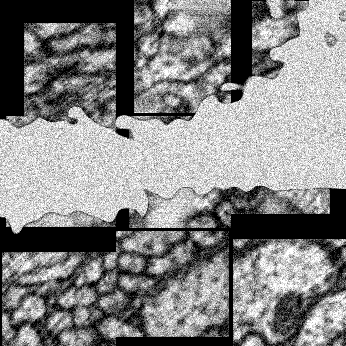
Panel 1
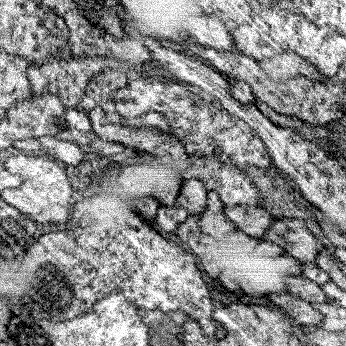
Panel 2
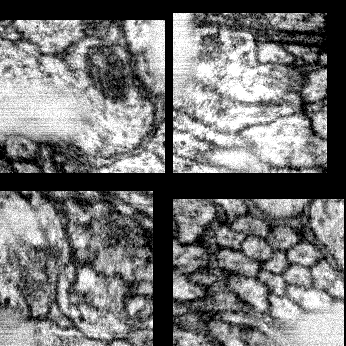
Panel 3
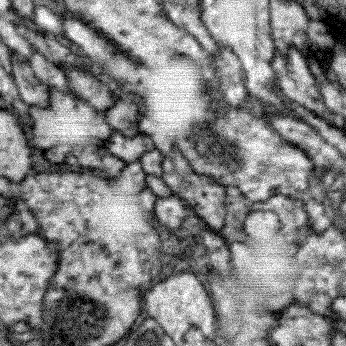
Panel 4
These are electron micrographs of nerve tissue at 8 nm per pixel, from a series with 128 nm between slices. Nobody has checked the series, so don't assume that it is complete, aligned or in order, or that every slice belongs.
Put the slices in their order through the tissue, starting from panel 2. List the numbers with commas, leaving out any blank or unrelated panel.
2, 4, 3, 1

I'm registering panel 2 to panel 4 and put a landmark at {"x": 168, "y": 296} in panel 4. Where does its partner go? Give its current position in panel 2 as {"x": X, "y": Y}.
{"x": 50, "y": 200}

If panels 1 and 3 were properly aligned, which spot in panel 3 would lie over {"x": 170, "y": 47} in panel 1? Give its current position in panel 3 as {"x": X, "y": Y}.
{"x": 120, "y": 329}

